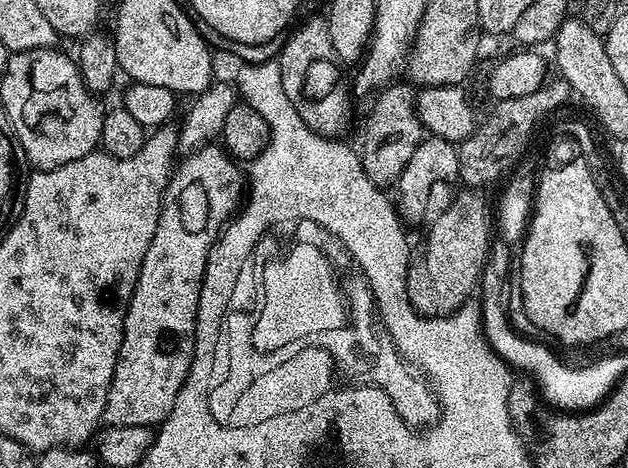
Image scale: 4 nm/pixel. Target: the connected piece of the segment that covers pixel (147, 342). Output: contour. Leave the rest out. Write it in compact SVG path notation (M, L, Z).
M212 142L184 156L187 157L171 173L159 211L157 230L153 234L153 242L149 242L149 250L145 250L145 262L141 262L141 274L125 314L123 341L111 383L114 398L108 398L103 411L103 420L113 428L159 426L173 410L195 353L197 306L207 259L220 232L238 213L245 196L244 169L242 172L239 169L242 167L218 143Z

